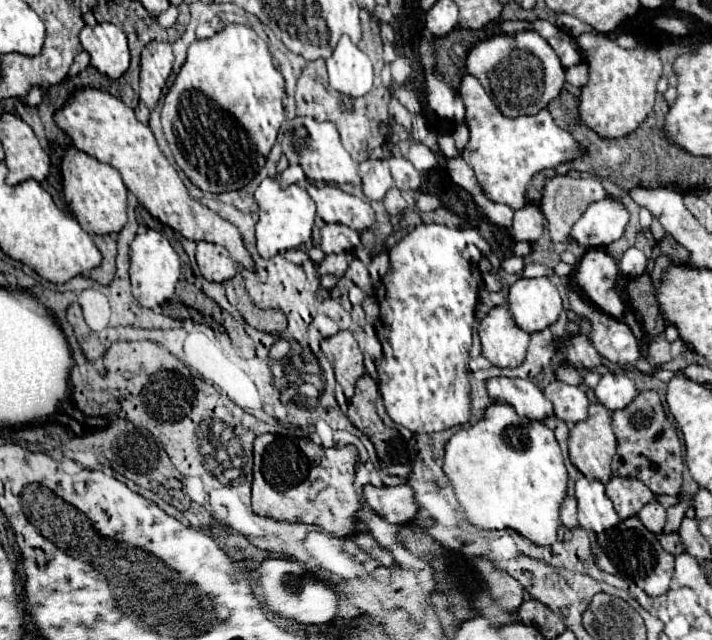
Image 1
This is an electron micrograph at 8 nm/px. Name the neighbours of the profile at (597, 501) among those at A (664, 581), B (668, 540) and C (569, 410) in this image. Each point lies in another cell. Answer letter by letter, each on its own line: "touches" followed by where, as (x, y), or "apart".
A: touches (609, 529)
B: apart
C: apart

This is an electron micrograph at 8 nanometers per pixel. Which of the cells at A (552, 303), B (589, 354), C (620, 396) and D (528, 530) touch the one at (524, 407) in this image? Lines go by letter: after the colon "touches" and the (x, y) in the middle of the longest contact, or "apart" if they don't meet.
A: apart
B: apart
C: apart
D: touches (518, 413)

